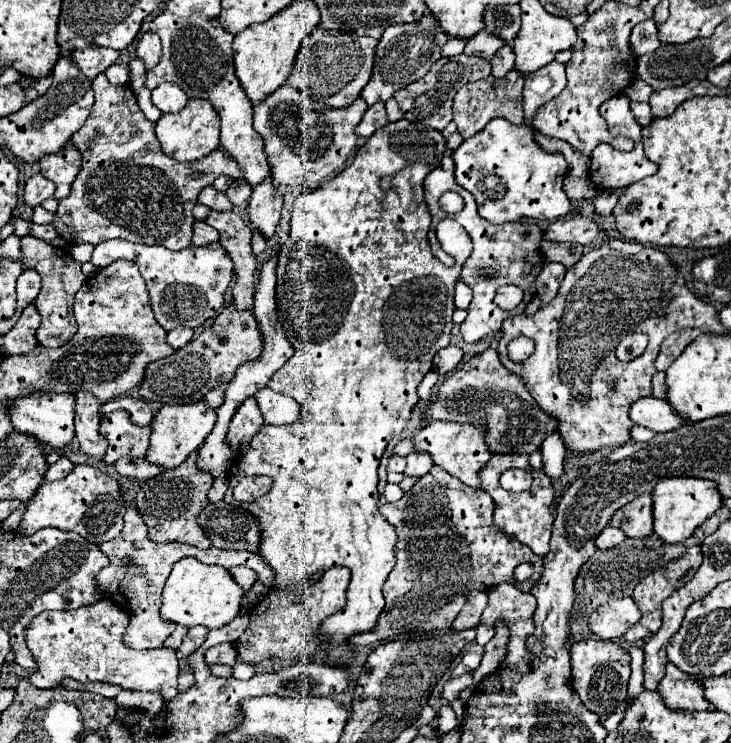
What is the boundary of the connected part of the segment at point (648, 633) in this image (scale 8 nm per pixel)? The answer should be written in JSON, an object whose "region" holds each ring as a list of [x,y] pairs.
{"region":[[[694,545],[694,547],[690,547],[682,557],[678,557],[678,559],[666,563],[664,567],[652,571],[648,577],[644,577],[644,579],[634,587],[634,595],[632,595],[632,597],[634,597],[636,605],[638,605],[638,609],[642,611],[642,619],[626,631],[624,639],[626,639],[628,643],[636,643],[636,641],[642,641],[642,639],[646,639],[646,637],[652,637],[652,635],[660,629],[660,625],[662,625],[662,601],[664,601],[674,589],[678,589],[678,587],[682,587],[684,583],[688,583],[688,581],[694,577],[694,573],[696,573],[696,569],[700,567],[700,563],[702,563],[701,546]]]}

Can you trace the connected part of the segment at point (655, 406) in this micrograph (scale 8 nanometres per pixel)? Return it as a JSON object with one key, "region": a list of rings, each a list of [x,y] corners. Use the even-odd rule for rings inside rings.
{"region":[[[652,395],[642,397],[636,403],[632,403],[630,417],[638,425],[654,429],[656,433],[674,431],[674,429],[678,429],[678,427],[682,427],[686,423],[686,419],[682,419],[678,415],[678,411],[674,411],[666,399],[656,399]]]}

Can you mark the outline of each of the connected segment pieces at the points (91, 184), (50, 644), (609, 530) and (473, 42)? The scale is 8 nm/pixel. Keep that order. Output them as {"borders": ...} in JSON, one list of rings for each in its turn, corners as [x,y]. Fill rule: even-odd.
{"borders":[[[[100,73],[94,81],[94,107],[86,123],[72,135],[72,145],[82,153],[82,169],[72,183],[72,191],[68,197],[76,199],[60,199],[58,209],[54,213],[52,227],[56,233],[68,243],[102,243],[108,239],[126,239],[132,243],[146,245],[164,245],[168,249],[184,249],[192,239],[192,207],[196,205],[196,197],[202,187],[212,183],[218,175],[230,175],[232,179],[242,179],[242,167],[226,155],[226,151],[216,149],[208,157],[192,163],[180,163],[162,153],[160,143],[154,135],[154,123],[144,119],[140,111],[134,91],[130,85],[116,87],[112,85],[104,73]]],[[[112,599],[70,609],[44,611],[26,629],[26,643],[36,659],[36,671],[30,675],[34,687],[54,687],[66,677],[78,681],[106,681],[124,689],[160,691],[164,701],[177,695],[178,659],[174,649],[144,649],[134,651],[122,643],[122,633],[128,625],[128,613]]],[[[608,525],[608,527],[598,535],[596,545],[598,545],[600,549],[608,549],[608,547],[616,547],[616,545],[620,545],[624,539],[626,539],[626,535],[622,535],[622,529],[618,529],[618,527],[610,527],[610,525]]],[[[480,31],[478,35],[470,37],[466,41],[466,49],[464,53],[466,55],[476,55],[476,57],[482,57],[482,59],[492,59],[492,55],[504,45],[502,39],[494,37],[492,33],[486,33],[486,31]]]]}

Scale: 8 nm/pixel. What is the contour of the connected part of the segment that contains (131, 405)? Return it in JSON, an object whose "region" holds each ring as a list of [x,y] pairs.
{"region":[[[118,397],[118,399],[112,399],[108,403],[102,403],[100,405],[100,415],[106,415],[106,413],[116,411],[116,409],[124,409],[124,407],[130,411],[132,421],[138,423],[138,425],[150,425],[152,419],[154,419],[150,403],[142,401],[142,399],[136,399],[136,397]]]}

